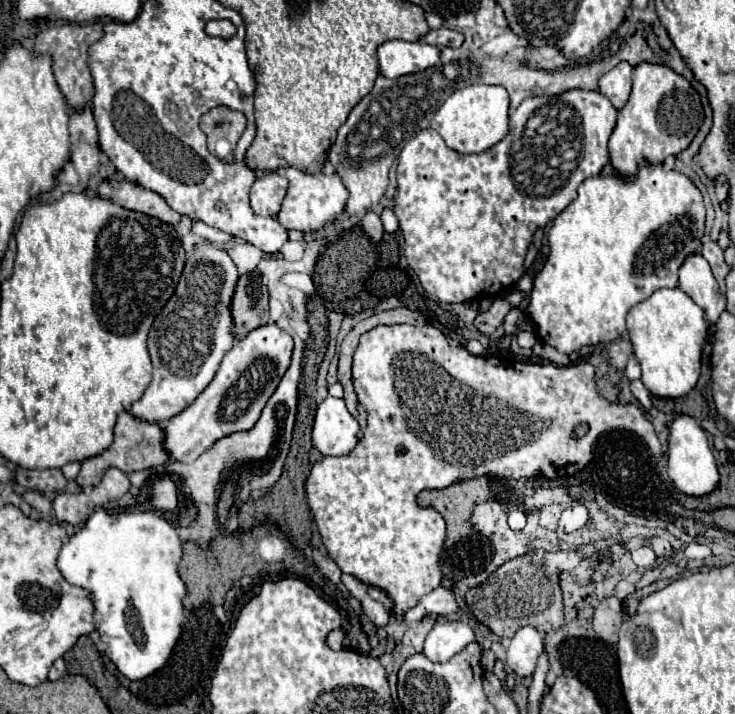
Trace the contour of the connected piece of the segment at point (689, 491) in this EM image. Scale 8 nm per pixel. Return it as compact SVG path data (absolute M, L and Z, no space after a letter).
M675 414L669 422L669 442L667 442L667 454L669 454L669 478L675 484L675 488L687 496L705 496L705 492L713 492L717 488L719 472L717 462L713 458L709 440L705 430L697 424L695 418L687 414Z

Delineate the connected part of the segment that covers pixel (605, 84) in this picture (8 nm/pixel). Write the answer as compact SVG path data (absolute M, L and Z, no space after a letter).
M619 62L613 70L601 76L599 92L605 94L615 108L623 108L631 94L631 76L633 76L633 66L627 62Z

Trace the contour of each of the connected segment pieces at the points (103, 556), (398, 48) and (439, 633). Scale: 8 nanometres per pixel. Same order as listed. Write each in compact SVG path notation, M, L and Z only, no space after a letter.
M97 508L85 526L81 526L61 548L57 560L61 574L69 584L81 586L91 594L95 608L93 620L105 644L105 654L129 680L141 680L165 666L175 642L181 636L185 598L185 584L177 574L181 556L181 540L173 526L161 516L161 510L111 514L105 508Z
M389 40L377 48L379 70L387 78L421 72L439 62L439 48L425 42Z
M463 620L437 622L425 638L423 654L431 662L447 662L473 640L475 640L475 632L469 626L469 622Z

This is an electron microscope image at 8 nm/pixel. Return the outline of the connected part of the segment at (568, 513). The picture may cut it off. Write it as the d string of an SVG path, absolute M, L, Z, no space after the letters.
M575 504L573 508L563 510L559 518L559 530L561 532L575 532L587 522L587 508L583 504Z

